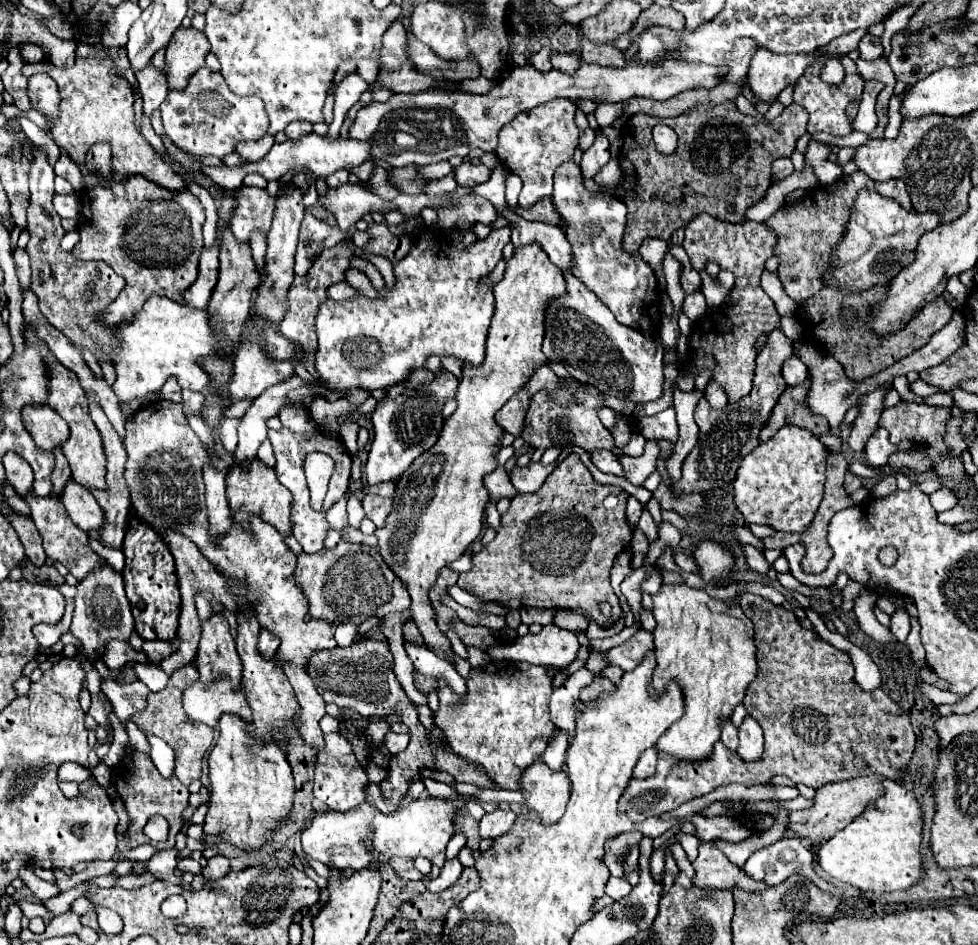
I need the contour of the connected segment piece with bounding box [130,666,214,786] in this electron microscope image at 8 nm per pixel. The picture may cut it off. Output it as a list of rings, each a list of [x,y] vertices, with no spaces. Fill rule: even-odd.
[[[180,668],[176,670],[172,676],[170,676],[170,682],[164,690],[156,692],[156,694],[148,694],[146,698],[146,708],[132,714],[130,720],[142,730],[142,732],[152,732],[154,736],[162,738],[176,754],[176,776],[182,784],[190,786],[192,780],[198,780],[200,778],[200,772],[202,772],[202,760],[204,760],[204,754],[212,748],[212,740],[214,740],[214,730],[210,726],[204,726],[200,722],[194,722],[190,720],[186,714],[184,714],[184,708],[182,708],[182,694],[184,690],[188,688],[190,684],[190,672],[188,668]]]

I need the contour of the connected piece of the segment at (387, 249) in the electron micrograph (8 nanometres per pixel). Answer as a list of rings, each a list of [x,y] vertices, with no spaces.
[[[374,224],[374,226],[368,228],[368,232],[372,234],[374,240],[364,248],[364,252],[380,252],[390,262],[398,262],[412,248],[412,238],[410,236],[404,236],[404,234],[394,236],[384,224]]]

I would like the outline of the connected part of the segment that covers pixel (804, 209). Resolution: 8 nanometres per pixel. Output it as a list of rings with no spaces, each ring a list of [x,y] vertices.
[[[854,172],[850,176],[842,176],[840,180],[836,180],[834,184],[828,186],[816,186],[812,190],[806,190],[804,198],[800,198],[798,202],[788,202],[784,206],[780,206],[768,220],[766,226],[776,234],[778,242],[774,246],[774,254],[780,258],[780,268],[778,268],[778,278],[784,286],[784,292],[794,300],[794,302],[804,302],[810,296],[814,296],[818,290],[822,290],[822,274],[824,274],[824,266],[830,260],[830,250],[832,246],[836,246],[846,230],[848,224],[848,214],[852,208],[852,202],[858,194],[858,190],[862,188],[870,188],[880,192],[882,196],[894,198],[900,206],[904,206],[906,210],[914,212],[910,200],[908,200],[908,192],[906,192],[906,184],[902,180],[888,180],[888,182],[872,182],[864,172]]]

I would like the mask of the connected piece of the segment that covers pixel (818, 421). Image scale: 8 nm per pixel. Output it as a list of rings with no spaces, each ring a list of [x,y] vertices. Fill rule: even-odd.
[[[806,380],[806,384],[800,384],[792,390],[788,388],[784,390],[784,394],[780,396],[780,402],[772,410],[772,418],[766,422],[764,430],[760,430],[760,442],[766,442],[768,438],[772,438],[786,424],[806,428],[812,434],[824,434],[830,430],[824,418],[810,414],[810,410],[806,408],[808,386],[810,386],[810,380]]]

